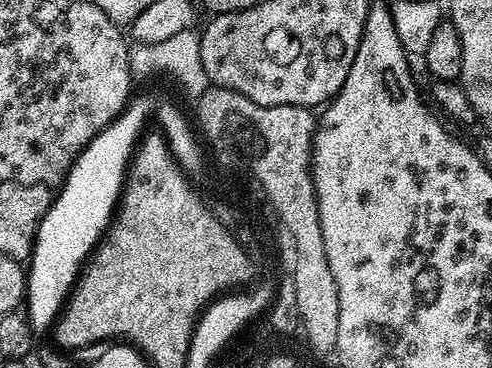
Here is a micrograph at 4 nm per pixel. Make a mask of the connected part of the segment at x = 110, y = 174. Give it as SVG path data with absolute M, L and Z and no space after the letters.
M138 96L132 97L126 110L82 150L75 167L67 173L61 189L54 195L45 220L41 220L35 252L29 259L25 314L32 331L39 332L47 325L48 329L58 319L81 267L108 229L125 185L129 159L144 133L147 117L154 110L153 103Z

